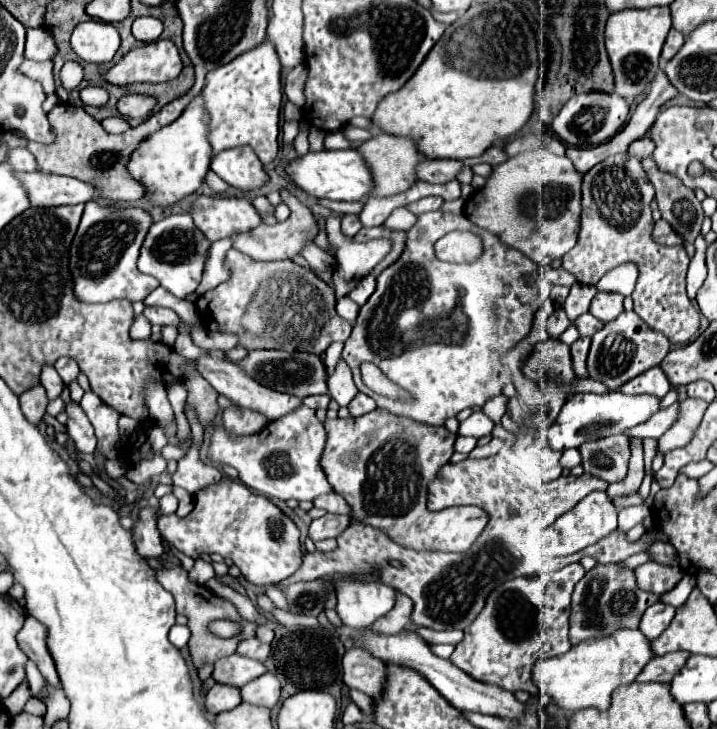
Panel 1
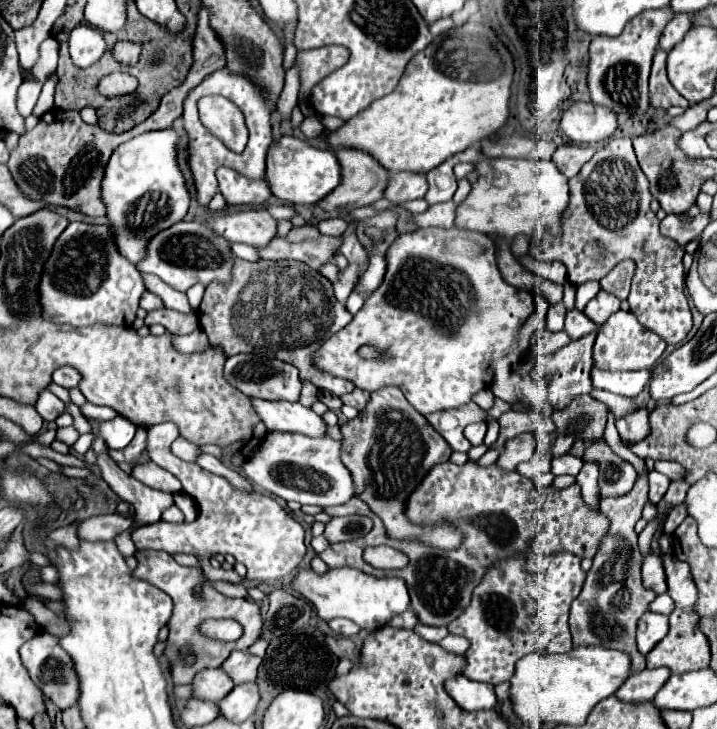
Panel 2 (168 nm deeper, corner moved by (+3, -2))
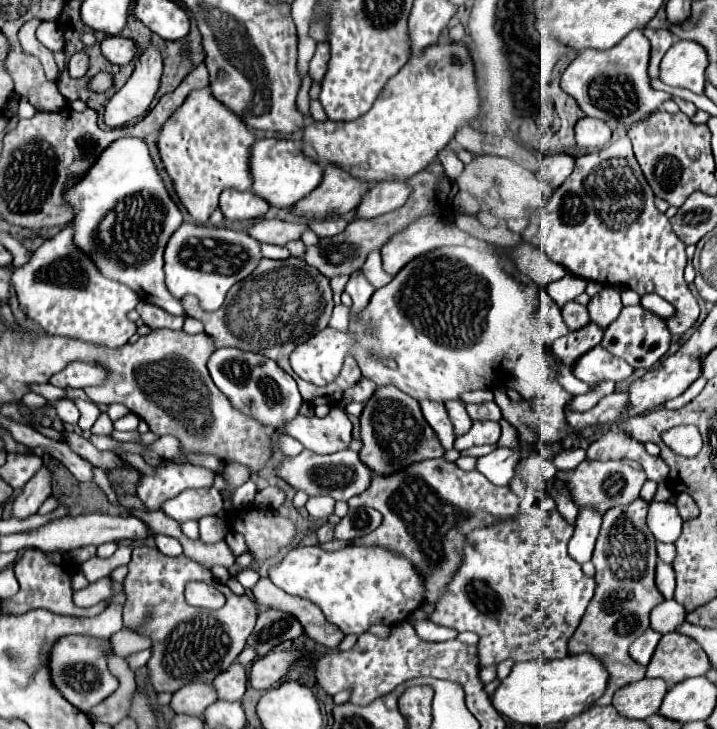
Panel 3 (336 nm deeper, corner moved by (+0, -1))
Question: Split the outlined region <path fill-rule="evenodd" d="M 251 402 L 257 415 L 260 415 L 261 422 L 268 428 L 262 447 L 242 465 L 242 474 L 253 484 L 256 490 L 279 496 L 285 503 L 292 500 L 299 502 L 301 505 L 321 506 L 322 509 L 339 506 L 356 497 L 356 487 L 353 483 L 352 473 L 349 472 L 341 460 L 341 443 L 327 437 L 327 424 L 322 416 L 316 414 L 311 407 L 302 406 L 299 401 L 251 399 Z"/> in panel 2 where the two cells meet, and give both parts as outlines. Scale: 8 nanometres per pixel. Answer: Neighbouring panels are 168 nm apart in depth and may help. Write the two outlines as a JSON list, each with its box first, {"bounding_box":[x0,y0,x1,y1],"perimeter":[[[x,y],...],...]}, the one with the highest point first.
[{"bounding_box":[251,399,327,438],"perimeter":[[[251,399],[251,402],[270,432],[301,434],[312,438],[327,437],[327,424],[323,417],[311,407],[302,406],[299,401]]]},{"bounding_box":[242,432,356,506],"perimeter":[[[270,432],[258,452],[242,465],[242,474],[256,490],[289,501],[321,506],[339,506],[356,497],[352,473],[341,460],[341,443],[329,437],[312,438],[301,434]]]}]

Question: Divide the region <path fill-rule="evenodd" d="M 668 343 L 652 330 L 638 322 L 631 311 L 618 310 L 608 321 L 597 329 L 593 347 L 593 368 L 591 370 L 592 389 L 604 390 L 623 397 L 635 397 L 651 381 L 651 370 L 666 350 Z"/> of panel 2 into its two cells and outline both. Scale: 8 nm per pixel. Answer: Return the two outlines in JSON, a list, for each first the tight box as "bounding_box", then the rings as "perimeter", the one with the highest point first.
[{"bounding_box":[593,309,667,371],"perimeter":[[[621,309],[598,327],[593,347],[593,362],[597,368],[608,371],[652,370],[661,361],[667,344],[658,334],[644,328],[633,312]]]},{"bounding_box":[591,365,651,397],"perimeter":[[[593,365],[591,370],[592,389],[604,390],[623,397],[635,397],[651,381],[651,370],[608,371]]]}]

